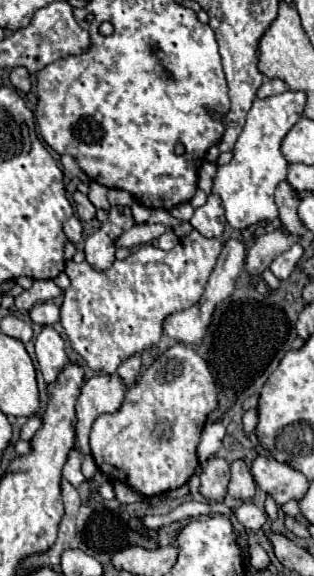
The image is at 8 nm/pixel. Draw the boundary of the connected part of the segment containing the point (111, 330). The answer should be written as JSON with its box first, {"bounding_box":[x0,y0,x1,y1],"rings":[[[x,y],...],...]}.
{"bounding_box":[61,229,219,375],"rings":[[[193,229],[191,235],[183,237],[171,251],[163,251],[155,245],[141,245],[127,259],[115,261],[105,271],[93,269],[93,265],[89,265],[87,261],[83,263],[67,261],[65,273],[69,275],[71,285],[65,289],[65,299],[61,305],[61,325],[69,339],[69,345],[85,359],[85,363],[93,371],[113,375],[125,359],[159,343],[163,335],[163,321],[169,315],[189,309],[201,299],[205,283],[215,267],[217,255],[219,239],[207,239]]]}

